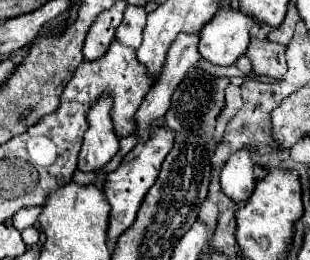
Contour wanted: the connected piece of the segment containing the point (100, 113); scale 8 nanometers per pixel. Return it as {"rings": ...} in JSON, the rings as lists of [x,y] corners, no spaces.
{"rings":[[[106,91],[88,111],[88,129],[84,135],[82,151],[78,157],[80,171],[102,169],[118,151],[118,137],[114,133],[114,123],[110,117],[114,97]]]}

